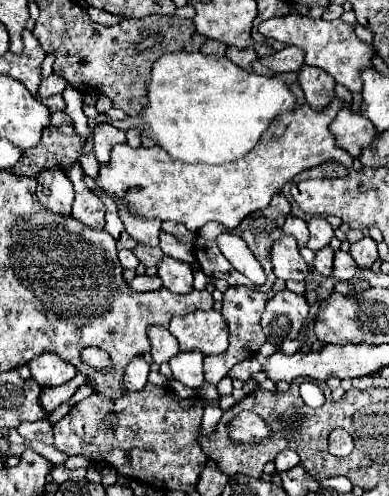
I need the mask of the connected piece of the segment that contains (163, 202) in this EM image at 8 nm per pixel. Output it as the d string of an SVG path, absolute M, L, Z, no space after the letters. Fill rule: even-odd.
M333 99L321 113L313 111L309 105L295 107L283 137L271 140L277 128L277 121L274 121L249 155L225 165L191 165L177 161L159 145L141 145L139 149L133 149L127 143L115 145L109 163L99 165L95 183L111 199L123 201L131 215L137 217L183 223L189 231L197 231L209 221L217 221L225 229L235 229L251 211L265 209L271 197L297 173L329 159L343 163L347 169L353 167L351 155L335 147L335 137L329 131L331 121L341 107L349 105Z

